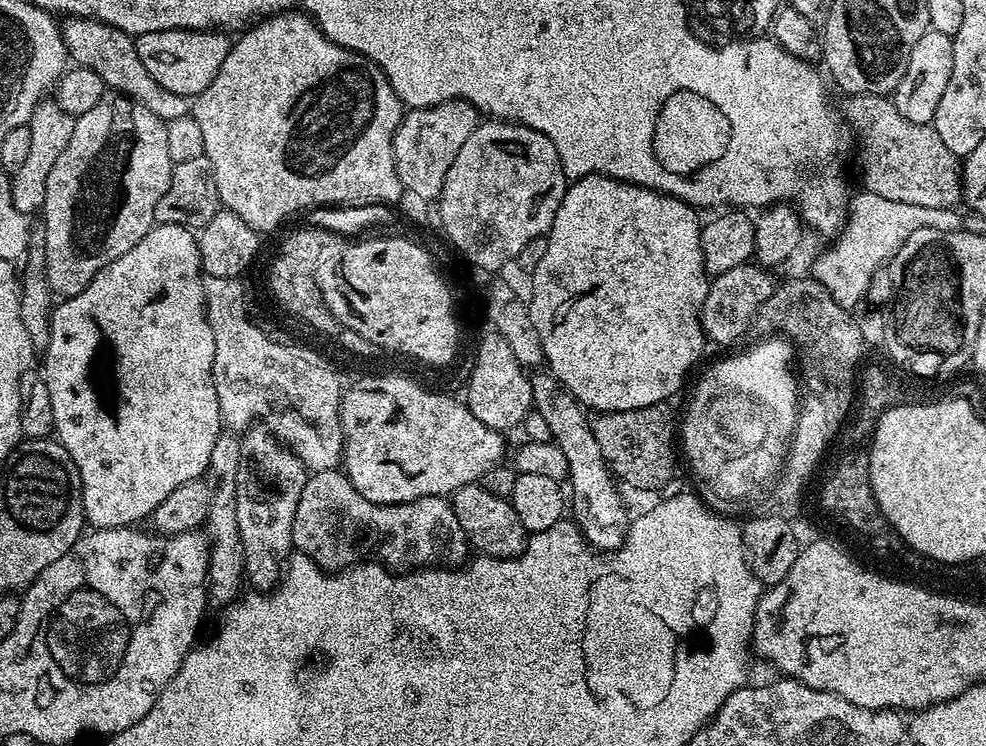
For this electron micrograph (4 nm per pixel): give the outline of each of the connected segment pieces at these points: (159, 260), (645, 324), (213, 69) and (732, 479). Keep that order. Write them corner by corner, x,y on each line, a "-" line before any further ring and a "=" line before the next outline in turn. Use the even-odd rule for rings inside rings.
156,224
122,258
110,262
82,290
82,294
61,299
52,309
49,326
49,344
42,352
44,368
42,375
46,382
46,390
50,390
50,407
54,410
54,436
74,458
74,466
78,466
78,474
82,482
82,502
84,503
84,519
93,529
126,528
135,525
136,520
147,521
152,512
178,486
191,480
199,480
209,471
209,462
215,439
221,434
222,423
215,393
215,382
212,377
214,366
214,334
208,321
204,303
204,282
200,267
200,251
196,245
193,229
174,226
173,224
=
582,176
569,183
564,191
562,202
558,206
558,214
554,214
552,229
548,231
548,245
542,262
530,274
532,280
532,300
527,301
534,326
538,330
538,338
542,342
544,359
553,376
560,385
573,396
585,409
597,412
617,412
618,410
634,410
642,406
654,406
671,401
671,396
684,384
688,371
700,360
704,352
706,337
700,325
702,302
706,302
706,294
710,283
710,275
704,268
699,220
697,209
673,196
663,196
649,188
637,184
627,184
625,180
613,180
610,176
=
185,28
178,30
152,31
135,37
138,56
147,73
160,86
179,96
195,98
214,80
226,60
232,42
225,33
212,30
192,32
=
780,336
764,338
756,343
753,343
752,345
754,346
748,349
746,352
736,356
730,356
716,363
703,374
690,398
690,402
686,408
684,416
682,414
678,428
682,454
683,457
685,454
688,460
692,476
696,482
696,485
694,485
695,489
699,492
701,499
704,500
704,502
708,504
710,508
722,514
732,513
732,510
739,508
740,503
756,500
765,491
767,493
773,487
776,481
775,475
779,473
779,470
785,461
788,445
796,427
796,419
799,417
800,390
798,394
798,386
793,376
793,374
796,374
794,369
796,356
793,345
787,339
784,339

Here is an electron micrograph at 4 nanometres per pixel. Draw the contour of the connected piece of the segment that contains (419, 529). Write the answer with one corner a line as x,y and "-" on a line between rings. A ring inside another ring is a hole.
340,470
312,472
309,475
302,490
302,498
298,498
298,510
294,510
292,547
299,555
308,556
325,570
367,561
371,552
376,552
375,559
388,566
460,566
470,556
468,535
462,530
462,526
458,526
458,518
454,518
451,499
427,496
405,504
375,504
370,502
370,498
362,498
362,494
354,490
348,477

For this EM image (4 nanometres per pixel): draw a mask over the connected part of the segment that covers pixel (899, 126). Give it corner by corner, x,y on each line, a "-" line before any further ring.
848,94
843,99
839,111
847,127
852,127
860,139
860,176
867,191
913,206
955,209
961,203
961,161
946,150
931,124
906,122
898,114
895,99
888,96

